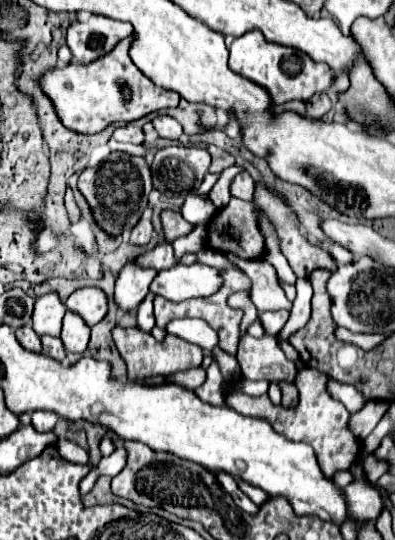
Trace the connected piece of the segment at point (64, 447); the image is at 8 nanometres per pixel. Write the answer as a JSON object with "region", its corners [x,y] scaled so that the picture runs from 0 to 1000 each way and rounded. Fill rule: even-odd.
{"region":[[[152,811],[142,828],[144,833],[152,833],[152,841],[157,841],[167,852],[177,852],[177,856],[208,861],[215,861],[218,856],[223,856],[223,837],[218,837],[213,830],[203,830],[197,822],[167,815],[167,811]]]}

